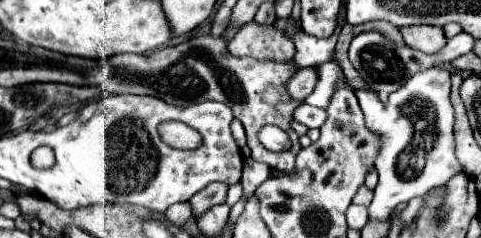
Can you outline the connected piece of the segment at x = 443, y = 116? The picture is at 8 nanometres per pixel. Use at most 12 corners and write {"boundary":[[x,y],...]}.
{"boundary":[[450,70],[382,102],[356,90],[380,136],[370,220],[444,186],[454,154]]}

